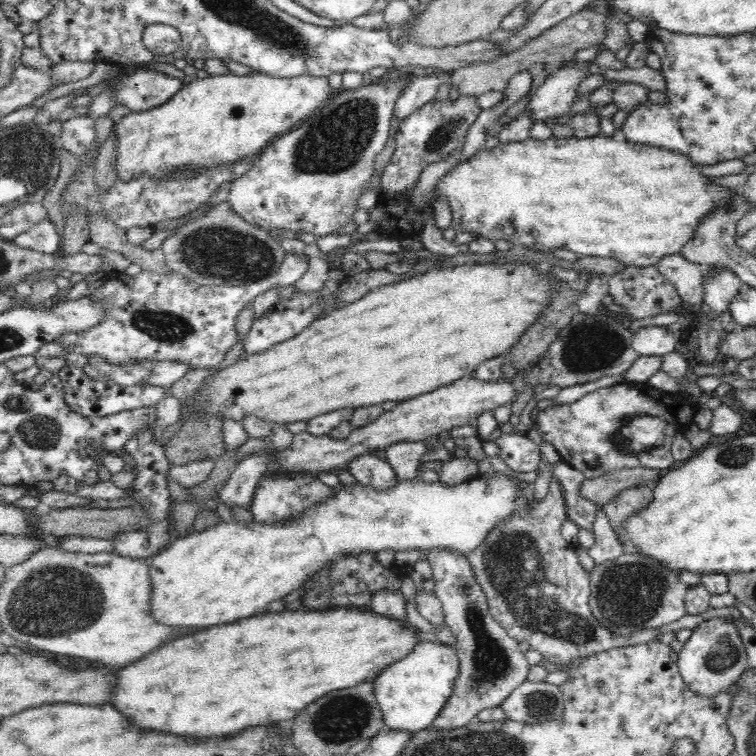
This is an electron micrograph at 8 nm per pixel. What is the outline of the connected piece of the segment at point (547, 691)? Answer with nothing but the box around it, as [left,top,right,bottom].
[501,681,564,724]

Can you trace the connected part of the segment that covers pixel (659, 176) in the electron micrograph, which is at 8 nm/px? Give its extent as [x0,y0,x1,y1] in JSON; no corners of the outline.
[369,134,734,267]

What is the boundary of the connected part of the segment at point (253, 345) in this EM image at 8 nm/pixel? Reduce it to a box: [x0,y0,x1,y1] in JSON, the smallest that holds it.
[241,292,335,355]

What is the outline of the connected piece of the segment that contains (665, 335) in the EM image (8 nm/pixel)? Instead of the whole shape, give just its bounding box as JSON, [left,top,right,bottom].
[633,326,678,357]

